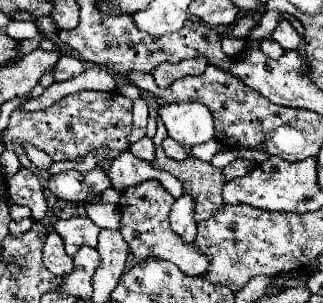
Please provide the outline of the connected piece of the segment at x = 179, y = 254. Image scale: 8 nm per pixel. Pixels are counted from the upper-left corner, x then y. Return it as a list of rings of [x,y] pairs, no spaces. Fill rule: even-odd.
[[[144,181],[132,189],[124,189],[120,199],[120,211],[122,211],[122,237],[130,245],[136,261],[144,261],[148,257],[160,257],[168,259],[174,265],[180,267],[186,275],[204,275],[208,271],[208,257],[200,255],[196,245],[184,245],[176,233],[172,233],[168,225],[168,213],[172,209],[172,201],[176,201],[160,181]]]

